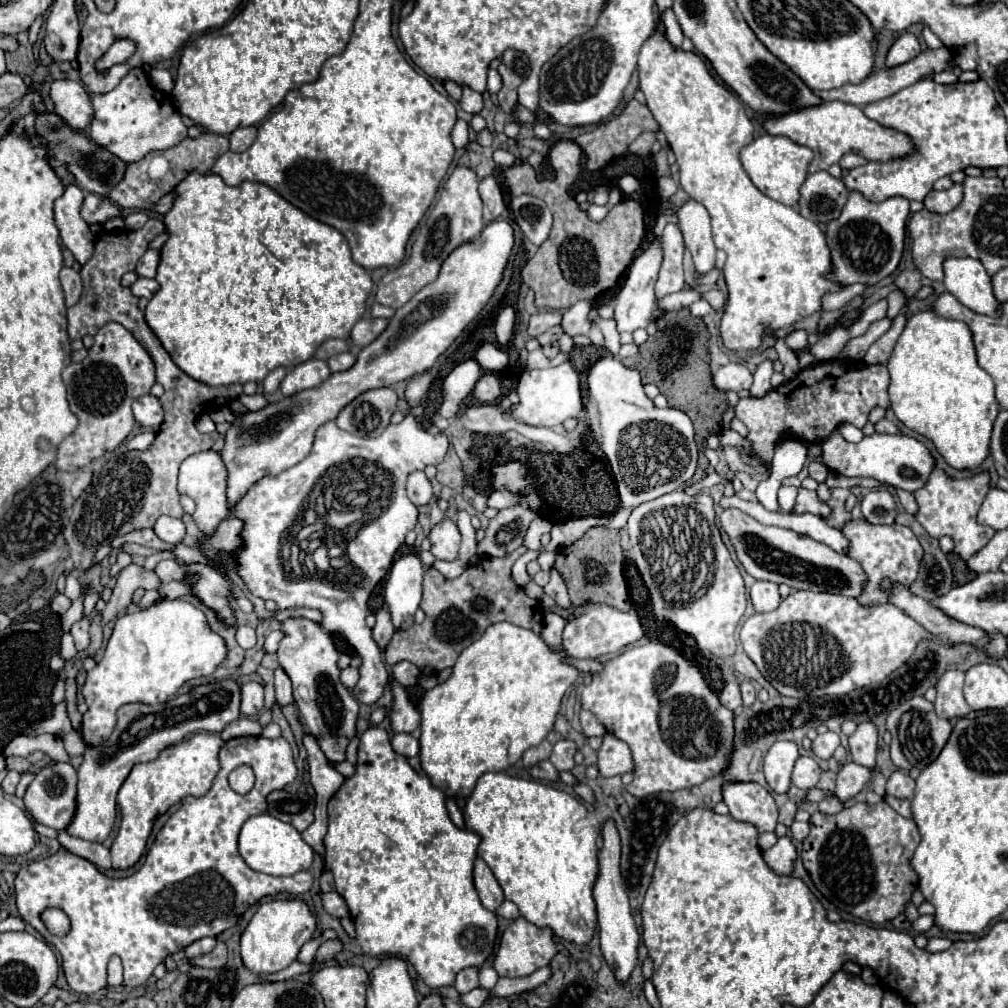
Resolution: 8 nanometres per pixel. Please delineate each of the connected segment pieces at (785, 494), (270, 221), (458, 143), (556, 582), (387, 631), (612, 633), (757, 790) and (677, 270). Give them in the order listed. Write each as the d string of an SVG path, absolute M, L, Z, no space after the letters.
M781 486L779 488L779 494L777 494L777 498L779 498L779 506L783 508L783 510L791 510L791 504L795 504L795 496L797 496L797 486Z
M191 172L175 190L177 198L173 208L165 214L165 226L169 230L169 240L161 248L161 264L157 270L157 282L161 284L159 292L149 300L145 308L145 320L153 334L161 340L163 348L169 352L173 362L193 380L207 386L229 386L229 384L245 384L245 382L261 382L271 370L283 366L293 368L305 360L309 360L315 350L329 338L349 338L349 332L357 320L363 318L367 296L373 288L373 280L365 268L351 260L351 252L347 240L339 230L327 226L323 222L311 220L307 214L297 210L293 204L283 200L273 188L255 182L243 182L241 186L227 186L219 176L201 176Z
M457 120L455 126L453 126L453 144L455 148L465 148L469 144L467 140L467 130L469 130L469 124L465 120Z
M555 568L551 570L551 580L545 586L545 594L551 596L555 600L555 604L561 606L561 608L569 608L571 606L569 596L567 596L567 586L563 584L563 578L559 576L559 572Z
M383 606L379 612L377 612L377 624L373 628L373 640L377 642L377 646L381 650L387 648L387 644L391 642L395 634L395 628L391 628L391 616L387 616L387 608Z
M593 604L585 614L569 620L565 626L565 654L569 654L571 658L597 658L608 655L608 660L611 660L623 654L626 648L643 646L651 640L657 639L648 638L646 634L643 637L643 626L635 612L619 612L607 604Z
M729 784L723 788L723 800L729 806L731 818L737 822L747 822L757 828L757 832L773 832L777 826L777 806L773 796L759 784Z
M667 224L663 230L663 262L659 278L655 284L657 298L663 298L671 292L679 292L685 286L683 280L683 236L677 224Z

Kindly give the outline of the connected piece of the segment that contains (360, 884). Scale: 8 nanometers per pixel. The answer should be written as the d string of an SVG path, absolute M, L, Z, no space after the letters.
M371 726L371 728L367 728L367 732L361 734L357 772L353 778L343 782L343 786L335 792L335 796L329 802L329 830L327 830L327 836L323 842L325 842L325 866L333 872L335 890L349 906L349 914L351 914L351 920L357 930L357 942L361 944L363 952L367 952L371 956L399 956L399 958L407 960L415 968L417 976L433 990L443 988L443 986L453 986L457 972L461 972L465 968L481 968L483 962L495 952L497 928L499 928L497 914L483 908L483 904L477 896L477 890L473 886L473 862L477 856L479 836L469 830L459 830L451 822L447 808L445 808L445 794L439 788L435 788L427 776L417 776L417 772L409 766L409 762L403 756L393 752L391 742L389 742L389 734L383 728Z

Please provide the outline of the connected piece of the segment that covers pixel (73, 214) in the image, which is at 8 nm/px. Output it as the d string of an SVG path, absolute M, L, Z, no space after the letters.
M77 184L65 186L63 196L55 200L55 224L61 232L63 244L73 252L79 264L85 264L91 258L95 246L95 234L89 224L79 216L85 192Z

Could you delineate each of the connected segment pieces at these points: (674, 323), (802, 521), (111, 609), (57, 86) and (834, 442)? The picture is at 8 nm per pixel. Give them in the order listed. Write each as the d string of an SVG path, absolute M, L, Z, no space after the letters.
M689 310L667 312L655 322L655 334L649 336L645 346L641 346L641 350L639 350L641 358L623 360L623 364L627 368L633 368L633 370L637 368L641 372L641 376L645 376L645 370L647 370L647 380L643 378L643 382L645 384L653 382L661 390L661 394L669 400L671 408L685 412L693 420L695 440L697 440L697 448L699 448L699 466L697 466L697 472L691 478L691 482L699 482L705 476L705 470L709 466L707 458L703 456L705 442L707 442L711 430L721 432L723 412L729 406L727 396L713 388L711 370L707 364L707 340L709 340L709 332L701 318L693 318L689 314Z
M735 494L731 498L723 498L721 500L721 508L739 508L739 510L747 512L749 516L753 516L755 520L763 522L763 524L771 524L771 526L781 526L781 528L789 528L789 530L795 530L795 532L803 532L803 534L811 536L813 540L817 540L821 544L827 544L835 552L843 552L843 554L849 552L849 540L843 536L843 532L833 528L833 526L829 526L819 516L811 516L811 514L789 516L789 514L769 512L761 504L745 502L739 496L735 496Z
M135 564L125 566L117 576L113 596L111 596L111 600L107 602L107 606L103 610L103 624L113 620L121 610L125 610L131 604L131 596L137 588L157 590L159 584L161 582L155 576L155 572L149 572L149 570L145 570L141 566L135 566Z
M69 78L53 80L49 96L55 104L55 112L63 116L63 120L67 120L71 128L83 130L91 122L93 106L81 82Z
M835 430L831 436L827 436L821 442L821 458L823 464L841 476L867 476L867 478L875 478L879 482L891 484L895 488L903 488L907 492L915 492L919 488L923 488L923 484L927 482L935 460L929 454L929 450L911 436L903 436L903 434L881 434L881 432L873 432L871 436L865 436L861 442L851 444L847 440L843 440L841 432Z

